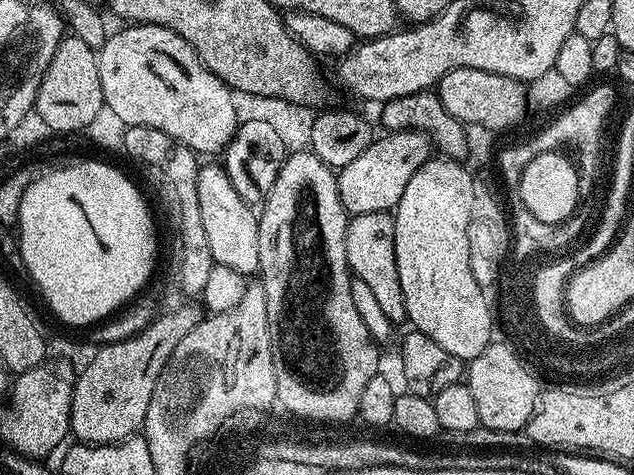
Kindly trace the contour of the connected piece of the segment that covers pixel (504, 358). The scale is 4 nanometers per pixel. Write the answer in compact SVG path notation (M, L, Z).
M495 339L468 364L468 383L476 402L478 422L483 429L486 427L490 432L521 433L532 418L532 410L538 405L540 381L522 361L523 353L511 344Z

